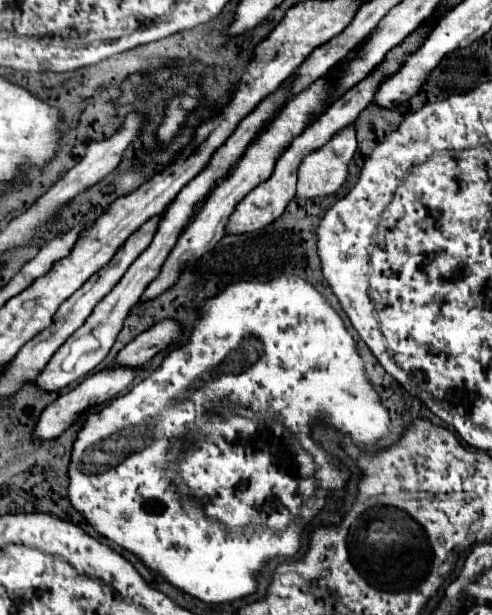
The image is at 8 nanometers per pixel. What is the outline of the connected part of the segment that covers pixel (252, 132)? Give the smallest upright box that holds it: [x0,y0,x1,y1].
[34,78,292,392]

